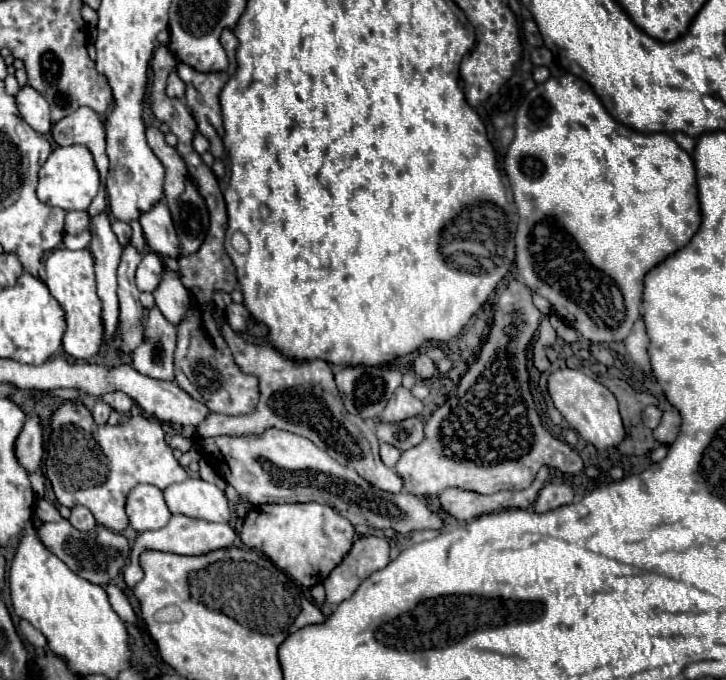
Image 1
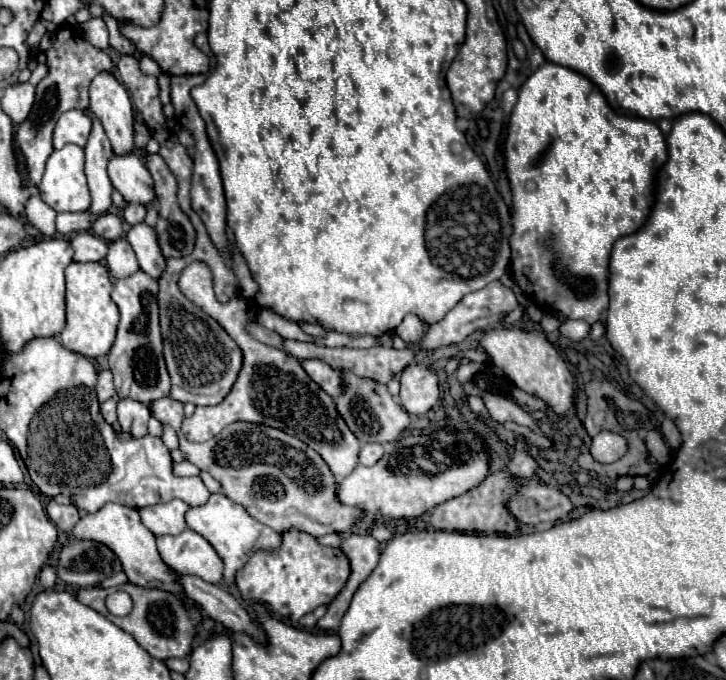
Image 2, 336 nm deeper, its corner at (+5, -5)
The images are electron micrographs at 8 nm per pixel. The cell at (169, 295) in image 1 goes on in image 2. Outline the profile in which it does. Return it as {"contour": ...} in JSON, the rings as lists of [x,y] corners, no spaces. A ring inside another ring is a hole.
{"contour":[[[137,223],[137,225],[129,227],[127,241],[131,243],[131,247],[139,259],[139,267],[153,279],[159,279],[161,273],[165,271],[165,257],[161,255],[155,229],[149,227],[147,223]]]}

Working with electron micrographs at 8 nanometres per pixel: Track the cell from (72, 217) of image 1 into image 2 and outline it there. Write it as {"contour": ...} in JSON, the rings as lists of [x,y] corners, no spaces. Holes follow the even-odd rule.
{"contour":[[[83,231],[71,237],[71,247],[75,251],[73,261],[79,261],[79,263],[97,263],[97,261],[103,261],[107,255],[105,239],[89,231]]]}

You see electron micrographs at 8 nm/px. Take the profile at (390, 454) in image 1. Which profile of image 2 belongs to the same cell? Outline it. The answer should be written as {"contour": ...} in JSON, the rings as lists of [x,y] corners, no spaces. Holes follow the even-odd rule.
{"contour":[[[367,443],[359,451],[359,463],[361,465],[375,465],[383,455],[383,447],[379,443]]]}

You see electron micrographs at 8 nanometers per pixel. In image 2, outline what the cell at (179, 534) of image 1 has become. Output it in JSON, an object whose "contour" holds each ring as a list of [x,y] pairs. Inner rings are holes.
{"contour":[[[185,529],[179,535],[157,537],[157,551],[177,573],[195,575],[207,583],[219,583],[223,579],[221,557],[207,539],[191,529]]]}

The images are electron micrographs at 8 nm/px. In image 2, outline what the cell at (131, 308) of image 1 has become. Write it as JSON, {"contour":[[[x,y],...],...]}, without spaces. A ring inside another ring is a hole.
{"contour":[[[127,203],[125,211],[123,211],[123,217],[129,225],[135,225],[135,223],[141,223],[145,219],[145,207],[139,205],[139,203]]]}

